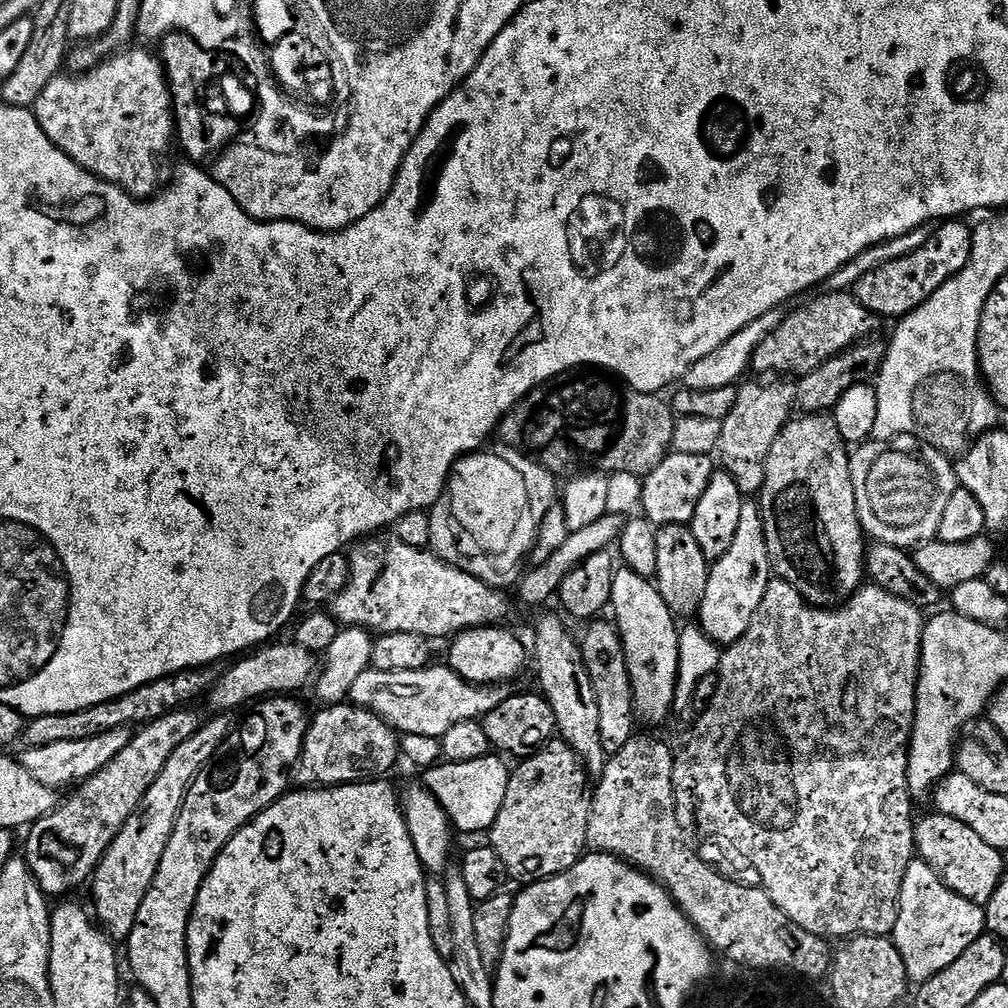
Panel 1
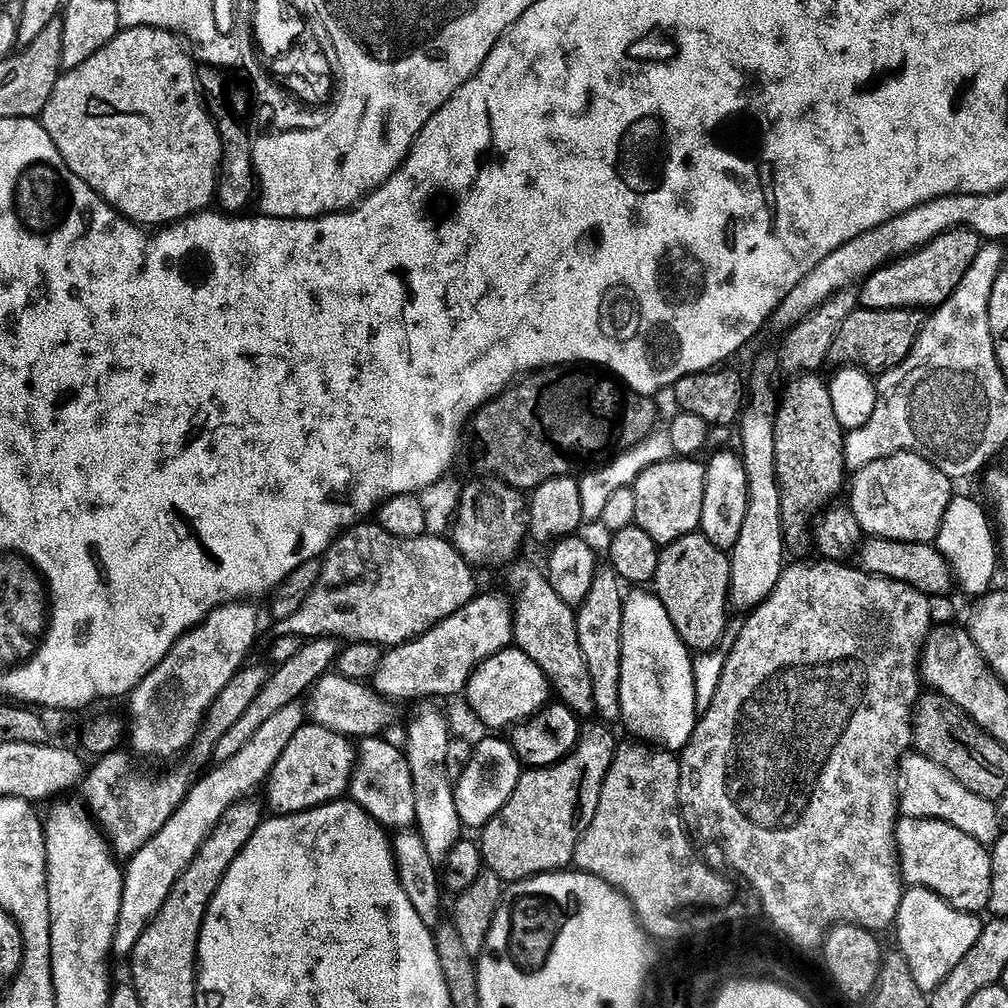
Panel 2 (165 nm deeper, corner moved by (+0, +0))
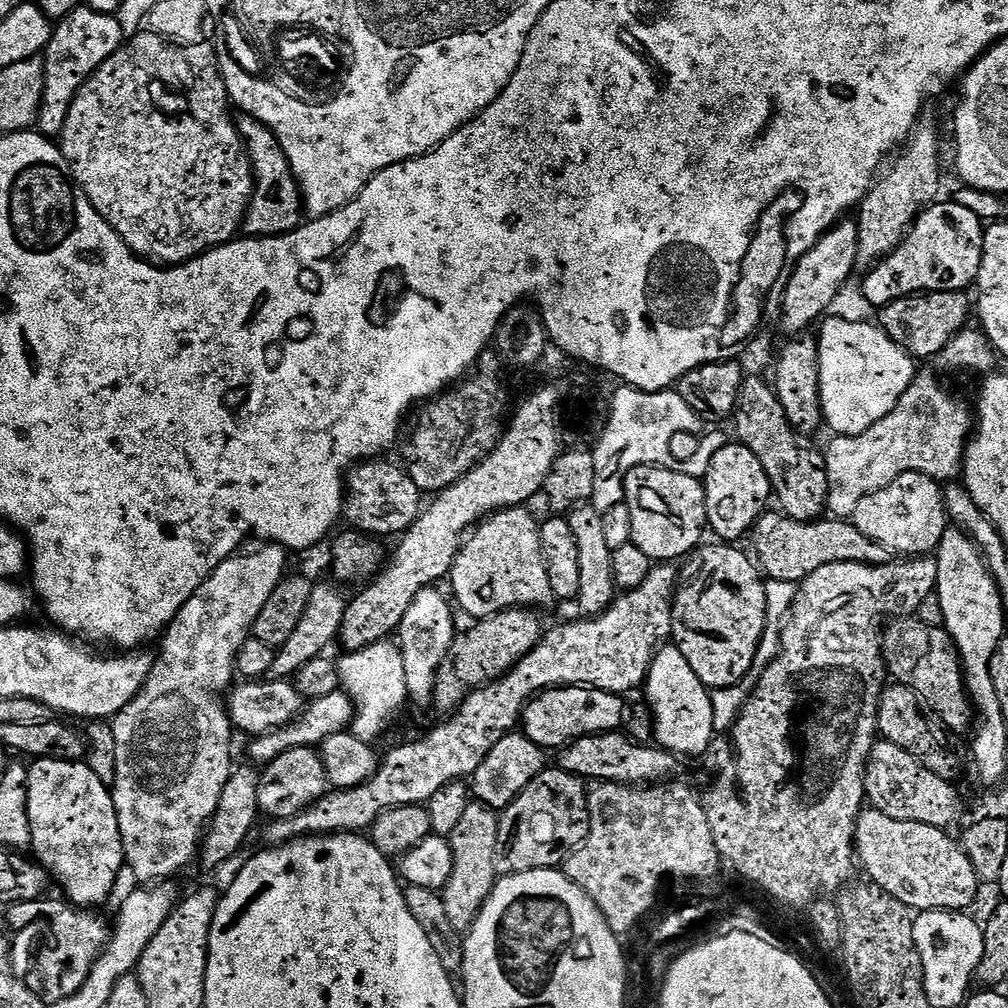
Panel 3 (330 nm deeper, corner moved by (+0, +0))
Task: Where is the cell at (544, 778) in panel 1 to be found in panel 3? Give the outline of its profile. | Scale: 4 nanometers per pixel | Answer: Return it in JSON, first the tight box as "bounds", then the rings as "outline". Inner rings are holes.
{"bounds":[496,766,592,876],"outline":[[[548,766],[516,795],[499,817],[496,870],[500,876],[543,868],[559,869],[588,837],[592,821],[588,788],[585,781],[573,772]]]}

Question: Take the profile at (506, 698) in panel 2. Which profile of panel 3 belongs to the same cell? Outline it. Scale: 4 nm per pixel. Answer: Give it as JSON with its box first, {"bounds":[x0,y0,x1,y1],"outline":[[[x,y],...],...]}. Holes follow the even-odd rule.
{"bounds":[522,688,626,750],"outline":[[[550,688],[534,697],[524,707],[522,732],[542,750],[559,750],[583,736],[597,736],[599,732],[617,731],[626,720],[624,700],[623,695],[597,688]]]}

